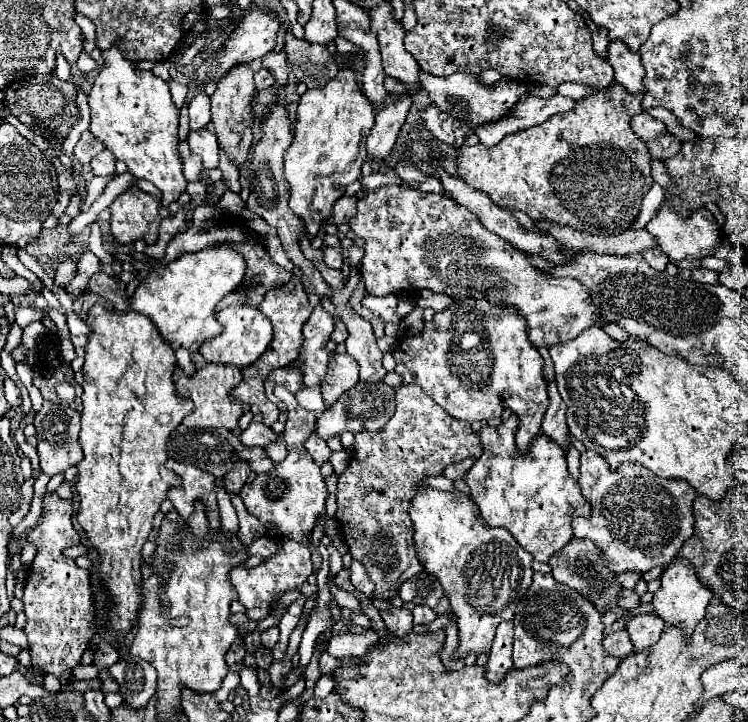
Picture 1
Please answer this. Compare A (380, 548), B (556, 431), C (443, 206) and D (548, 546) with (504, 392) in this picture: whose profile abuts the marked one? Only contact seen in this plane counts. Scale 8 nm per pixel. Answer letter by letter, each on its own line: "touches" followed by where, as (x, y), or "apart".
A: touches (436, 402)
B: touches (546, 406)
C: touches (511, 306)
D: touches (515, 435)

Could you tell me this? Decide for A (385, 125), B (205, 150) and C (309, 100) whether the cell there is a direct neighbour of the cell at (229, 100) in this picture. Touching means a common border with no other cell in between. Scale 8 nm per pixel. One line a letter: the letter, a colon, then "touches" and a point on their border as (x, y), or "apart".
A: apart
B: touches (216, 139)
C: apart

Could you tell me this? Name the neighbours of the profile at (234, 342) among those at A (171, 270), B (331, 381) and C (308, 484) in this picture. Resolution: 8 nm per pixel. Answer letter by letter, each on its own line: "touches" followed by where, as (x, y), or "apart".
A: touches (213, 336)
B: apart
C: apart

